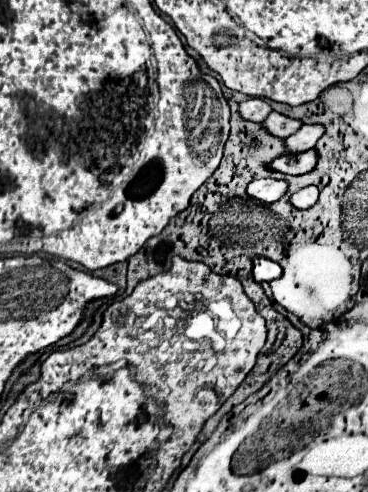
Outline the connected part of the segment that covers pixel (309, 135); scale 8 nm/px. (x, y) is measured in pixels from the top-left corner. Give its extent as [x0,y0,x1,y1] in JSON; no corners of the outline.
[286,123,324,153]

